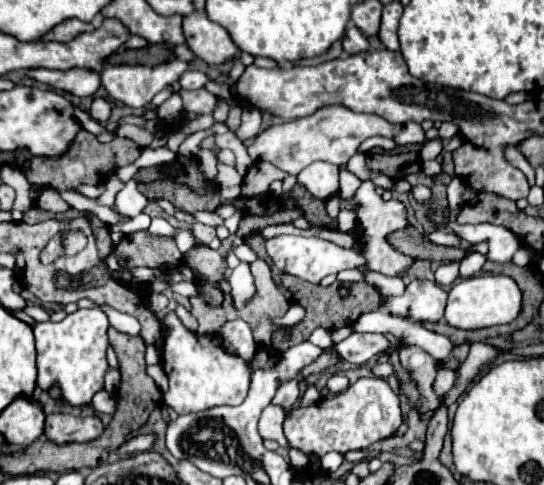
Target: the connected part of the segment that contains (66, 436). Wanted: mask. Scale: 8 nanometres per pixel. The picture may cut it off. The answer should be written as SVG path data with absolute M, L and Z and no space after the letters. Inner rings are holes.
M48 415L44 435L48 441L64 443L86 443L102 435L104 423L100 417L74 417L74 415Z

